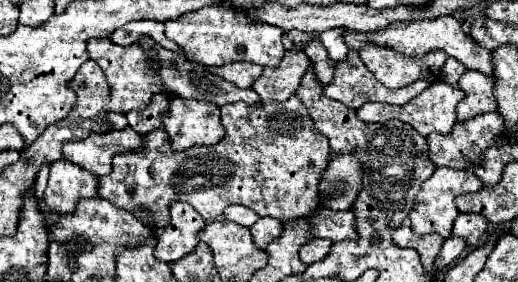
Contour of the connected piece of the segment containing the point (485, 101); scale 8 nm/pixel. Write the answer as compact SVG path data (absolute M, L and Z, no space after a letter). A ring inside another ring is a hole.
M465 70L459 80L459 88L465 90L465 98L457 104L457 122L467 122L479 114L497 110L493 96L493 76Z

